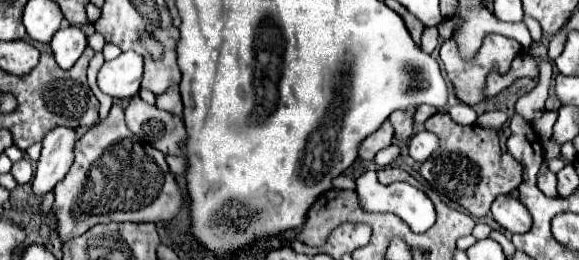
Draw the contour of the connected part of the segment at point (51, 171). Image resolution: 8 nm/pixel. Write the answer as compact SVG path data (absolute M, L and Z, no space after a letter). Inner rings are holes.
M59 126L51 130L43 138L41 158L37 160L35 176L31 182L33 194L37 198L45 196L49 190L55 188L59 180L65 178L73 164L73 146L75 146L75 132Z

